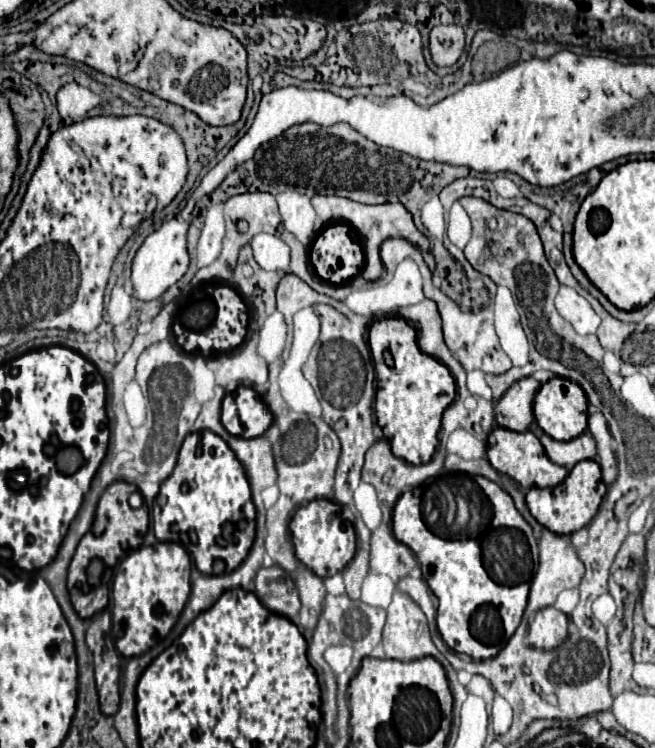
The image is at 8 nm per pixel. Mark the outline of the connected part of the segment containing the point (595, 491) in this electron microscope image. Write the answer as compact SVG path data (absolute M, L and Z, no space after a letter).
M588 459L588 461L580 461L560 485L548 487L548 489L532 487L526 495L526 503L528 503L530 513L544 527L548 527L550 531L560 533L560 535L570 535L590 523L590 519L598 511L604 495L606 495L606 485L600 481L600 465L592 459Z

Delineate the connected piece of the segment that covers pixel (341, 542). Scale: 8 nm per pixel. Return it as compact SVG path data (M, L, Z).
M314 499L302 505L292 517L290 531L296 557L318 577L332 577L340 573L356 553L354 525L342 517L340 505L330 499Z

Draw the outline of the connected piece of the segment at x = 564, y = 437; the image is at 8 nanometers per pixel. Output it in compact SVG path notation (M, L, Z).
M554 377L548 383L544 383L534 401L534 415L536 415L538 425L552 439L558 439L558 441L570 441L584 433L588 425L586 409L588 409L588 399L586 399L584 389L578 383L572 383L570 379L562 379L562 377Z

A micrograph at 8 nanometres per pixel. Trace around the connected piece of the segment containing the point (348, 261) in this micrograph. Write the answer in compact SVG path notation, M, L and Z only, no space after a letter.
M336 223L324 229L310 249L310 265L316 274L328 283L336 283L336 285L347 283L358 275L364 266L364 251L354 239L356 239L356 233L348 223Z

